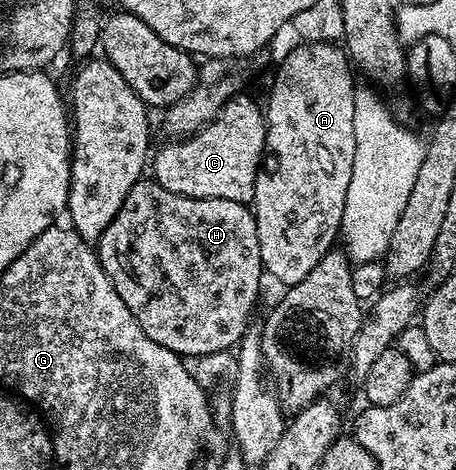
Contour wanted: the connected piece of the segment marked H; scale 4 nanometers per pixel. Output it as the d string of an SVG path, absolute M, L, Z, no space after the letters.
M141 180L130 188L118 216L98 243L98 257L114 284L122 304L138 320L142 332L162 348L181 356L231 351L245 334L260 294L260 274L265 273L258 248L255 213L234 200L206 200L178 196L154 180Z

